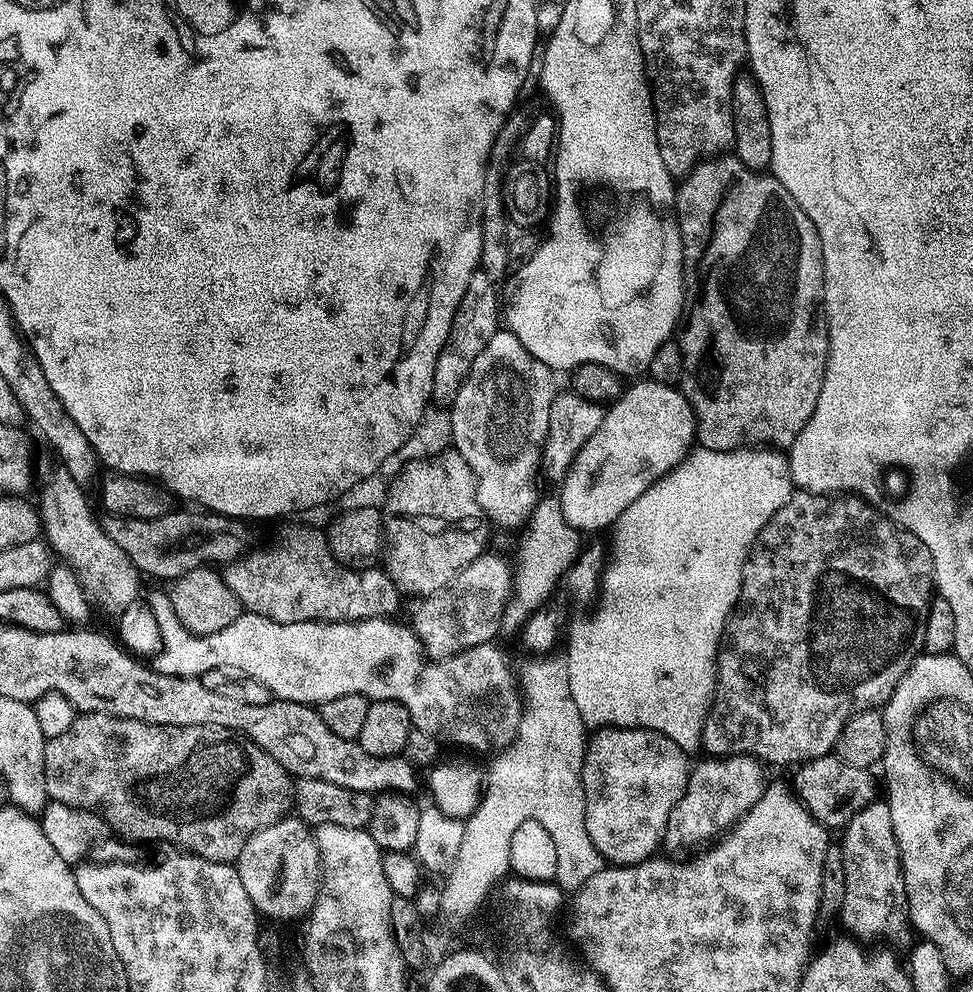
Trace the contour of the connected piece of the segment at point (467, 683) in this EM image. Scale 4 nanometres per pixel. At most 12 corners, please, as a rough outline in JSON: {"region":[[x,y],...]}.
{"region":[[396,618],[182,626],[154,667],[241,672],[309,706],[393,700],[441,746],[499,754],[524,713],[495,643],[429,658]]}

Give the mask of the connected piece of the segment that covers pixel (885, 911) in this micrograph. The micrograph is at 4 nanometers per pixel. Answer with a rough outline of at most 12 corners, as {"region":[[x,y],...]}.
{"region":[[887,799],[839,841],[838,919],[860,938],[909,931]]}

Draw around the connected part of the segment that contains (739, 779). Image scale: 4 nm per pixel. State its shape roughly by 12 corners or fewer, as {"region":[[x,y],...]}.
{"region":[[704,758],[663,847],[712,842],[762,798],[761,761]]}

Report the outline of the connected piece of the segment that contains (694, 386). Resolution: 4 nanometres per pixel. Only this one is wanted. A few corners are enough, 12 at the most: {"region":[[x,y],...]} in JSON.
{"region":[[734,154],[676,190],[699,447],[791,449],[818,230]]}

